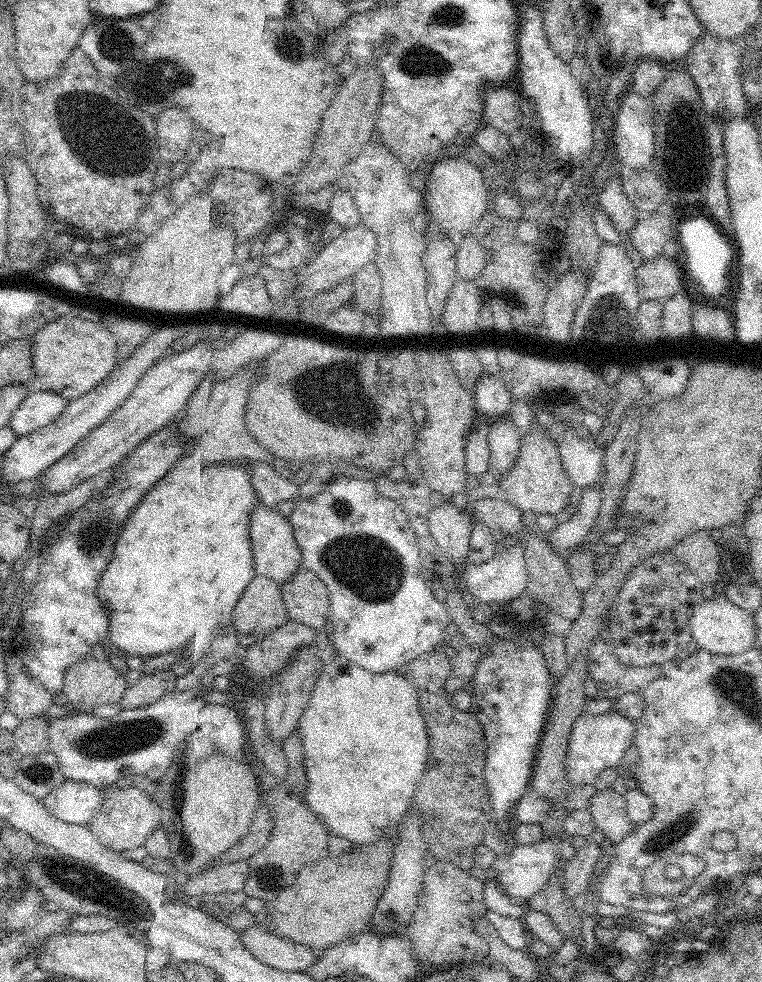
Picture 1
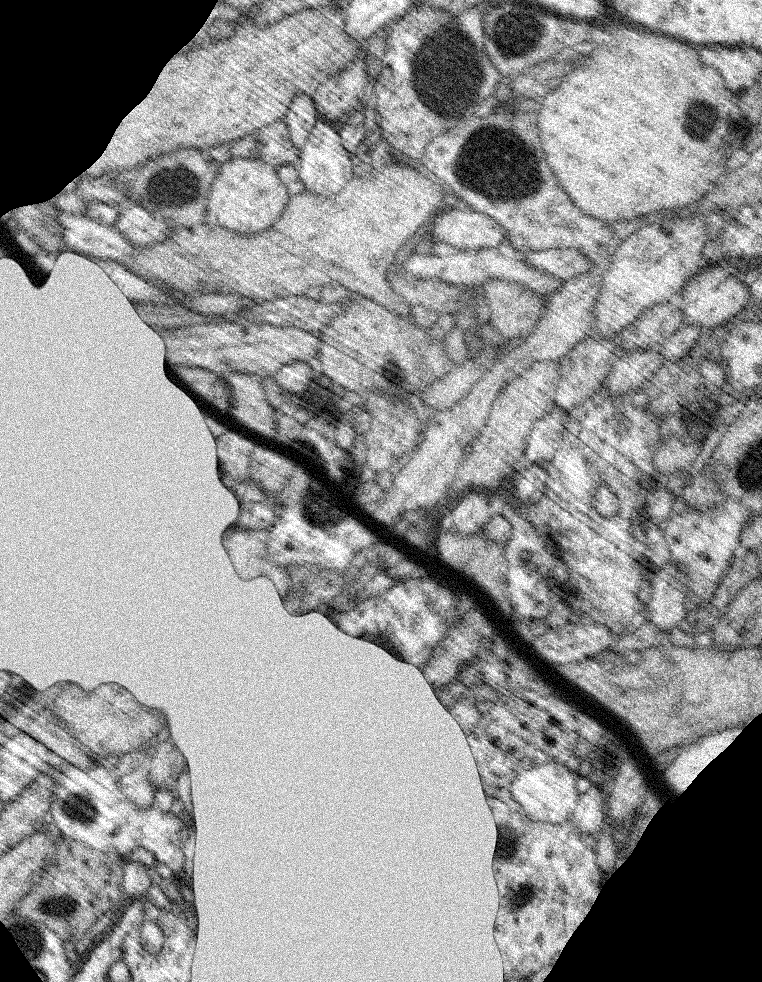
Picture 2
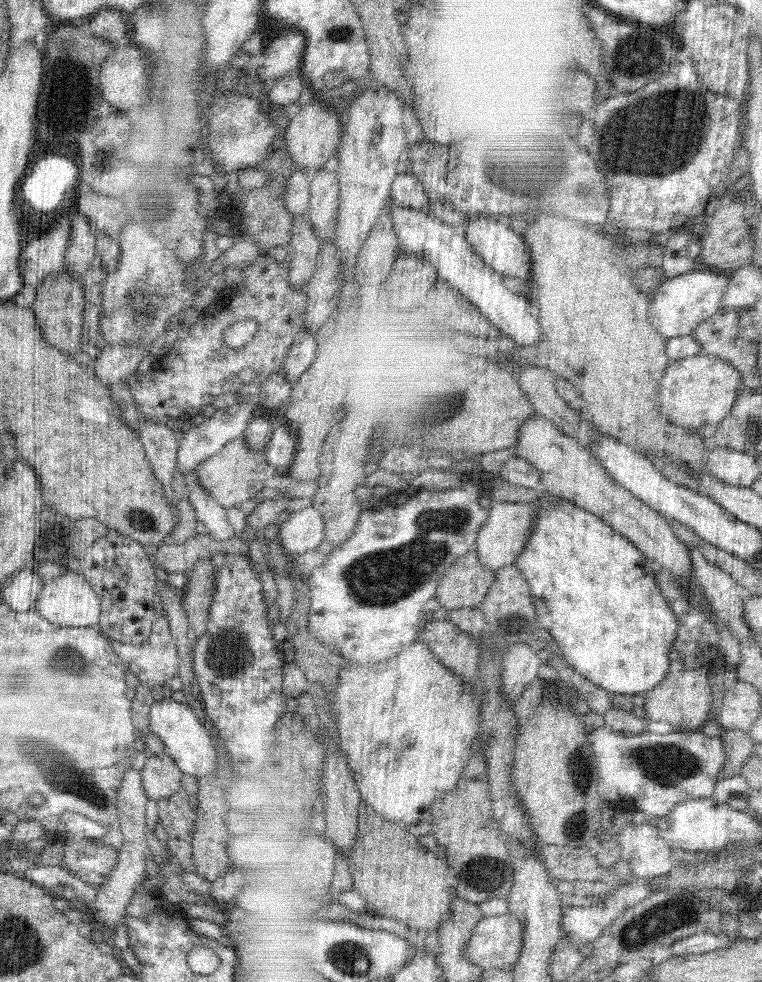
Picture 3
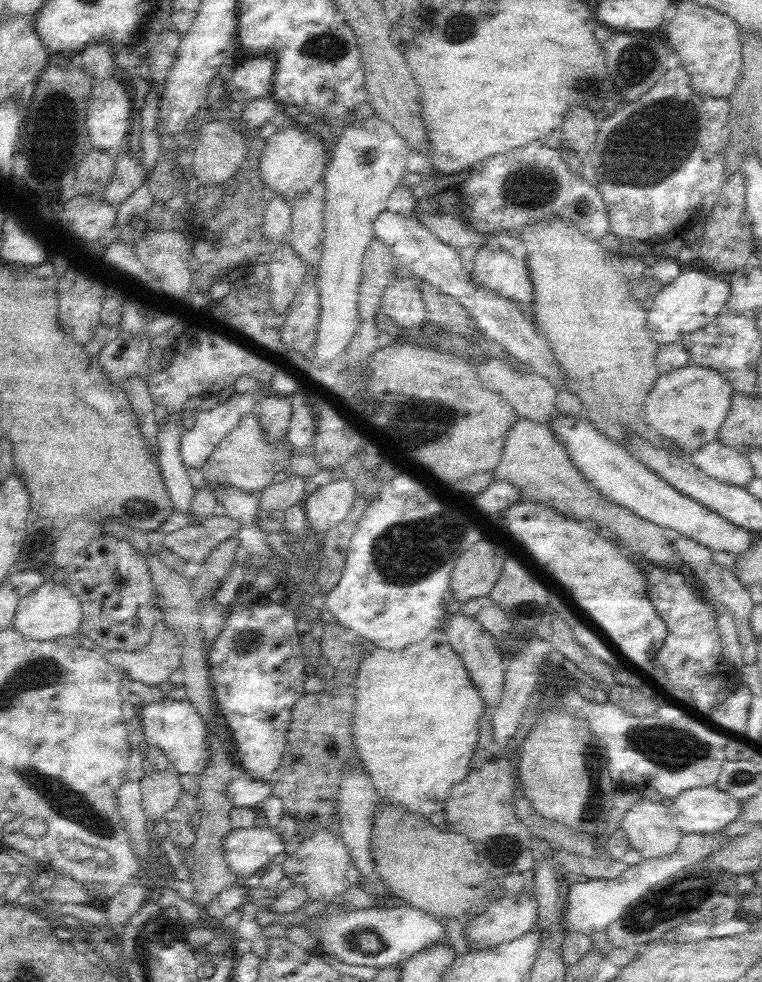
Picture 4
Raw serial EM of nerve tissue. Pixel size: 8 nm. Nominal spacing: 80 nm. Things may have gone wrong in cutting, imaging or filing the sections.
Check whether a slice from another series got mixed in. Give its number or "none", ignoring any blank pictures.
none

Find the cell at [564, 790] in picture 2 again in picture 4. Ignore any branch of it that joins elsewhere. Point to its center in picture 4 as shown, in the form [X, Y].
[51, 611]

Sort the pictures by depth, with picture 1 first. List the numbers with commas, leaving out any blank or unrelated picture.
1, 4, 3, 2

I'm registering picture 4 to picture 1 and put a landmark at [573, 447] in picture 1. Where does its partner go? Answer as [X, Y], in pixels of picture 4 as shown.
[200, 440]

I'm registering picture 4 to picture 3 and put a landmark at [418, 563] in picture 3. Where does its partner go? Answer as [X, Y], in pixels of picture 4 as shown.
[441, 538]

